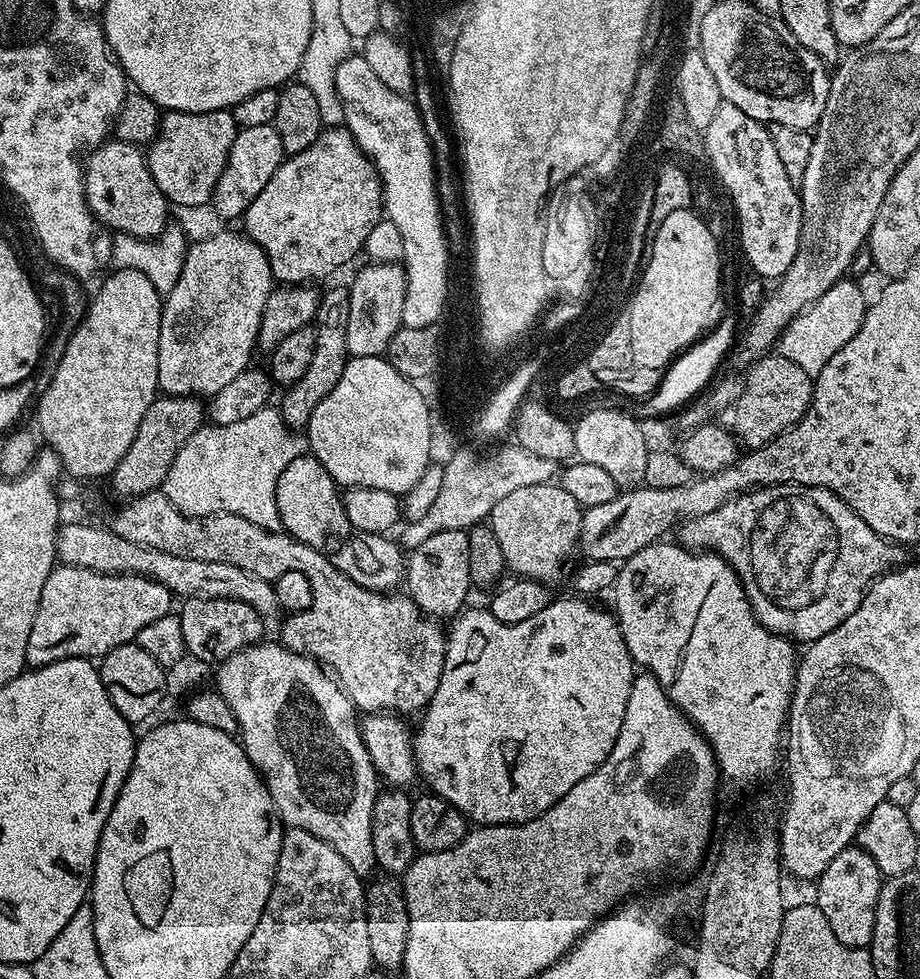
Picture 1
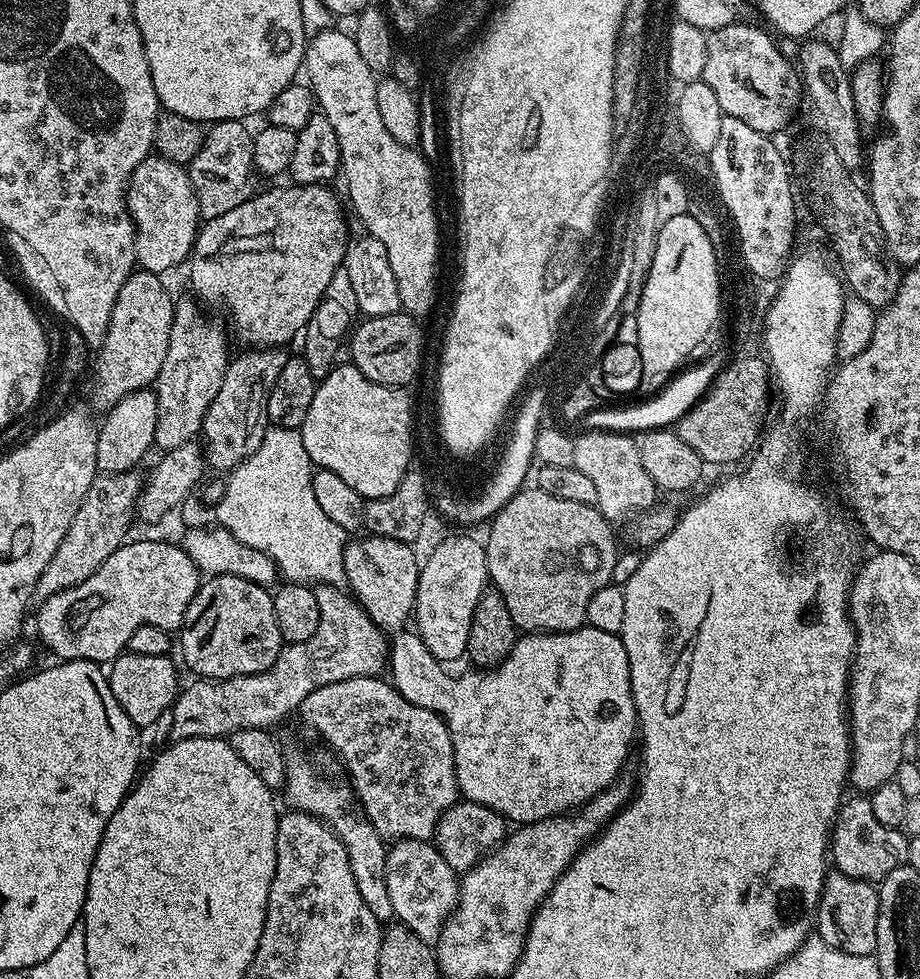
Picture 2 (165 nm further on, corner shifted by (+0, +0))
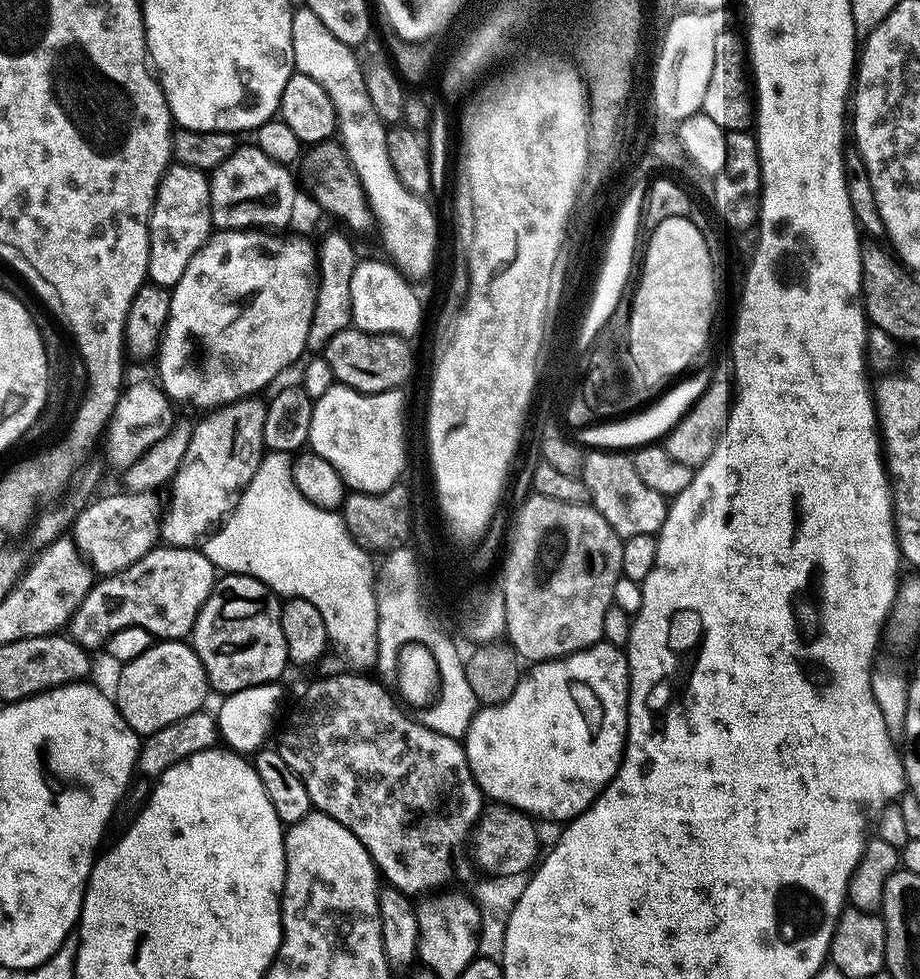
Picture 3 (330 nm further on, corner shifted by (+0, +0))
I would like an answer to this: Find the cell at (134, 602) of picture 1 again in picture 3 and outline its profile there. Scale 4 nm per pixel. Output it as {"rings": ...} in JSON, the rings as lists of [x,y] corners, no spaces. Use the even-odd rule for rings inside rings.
{"rings":[[[154,546],[126,570],[97,579],[93,583],[86,598],[82,598],[82,606],[78,606],[78,610],[72,615],[70,635],[77,644],[89,650],[99,649],[110,638],[110,634],[126,626],[142,626],[142,630],[160,640],[184,640],[191,637],[194,622],[217,579],[218,569],[204,557],[203,551],[196,548]]]}

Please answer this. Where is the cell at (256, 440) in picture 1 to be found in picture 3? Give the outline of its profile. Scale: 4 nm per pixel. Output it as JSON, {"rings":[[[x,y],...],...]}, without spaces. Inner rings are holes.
{"rings":[[[286,452],[264,455],[258,470],[254,470],[254,478],[250,478],[246,490],[240,495],[236,508],[222,526],[203,541],[204,557],[221,573],[253,576],[281,598],[297,596],[318,606],[318,614],[322,614],[322,622],[326,622],[328,639],[348,663],[345,665],[352,670],[371,669],[378,652],[377,569],[373,557],[356,545],[339,511],[319,508],[314,506],[314,502],[306,502],[306,498],[302,498],[298,486],[294,486],[292,462],[293,457]]]}

